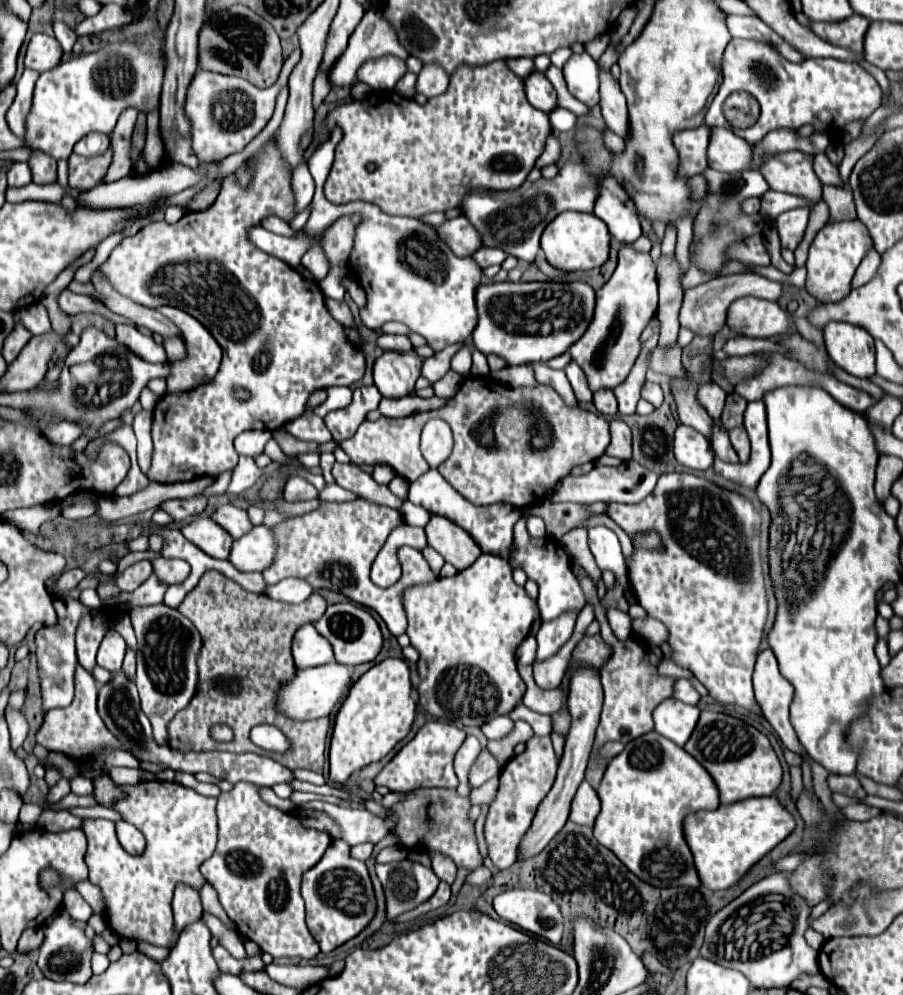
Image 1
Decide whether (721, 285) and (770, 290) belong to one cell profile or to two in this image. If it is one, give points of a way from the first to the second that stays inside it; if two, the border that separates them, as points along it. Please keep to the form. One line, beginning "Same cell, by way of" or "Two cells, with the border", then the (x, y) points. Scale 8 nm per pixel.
Same cell, by way of (739, 280)

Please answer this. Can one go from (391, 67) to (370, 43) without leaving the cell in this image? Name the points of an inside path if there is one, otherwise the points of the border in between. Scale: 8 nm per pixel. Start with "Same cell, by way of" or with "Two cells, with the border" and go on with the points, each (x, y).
Two cells, with the border (357, 81), (358, 70), (361, 69), (365, 61), (381, 57), (389, 57), (389, 55), (404, 59), (406, 61)

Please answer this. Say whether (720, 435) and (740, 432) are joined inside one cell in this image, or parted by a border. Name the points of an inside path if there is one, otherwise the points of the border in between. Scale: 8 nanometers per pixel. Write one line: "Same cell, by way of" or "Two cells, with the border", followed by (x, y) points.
Two cells, with the border (727, 431), (727, 433), (729, 434), (730, 442), (732, 443), (732, 446), (734, 447), (736, 454), (738, 454), (739, 456), (739, 463)

